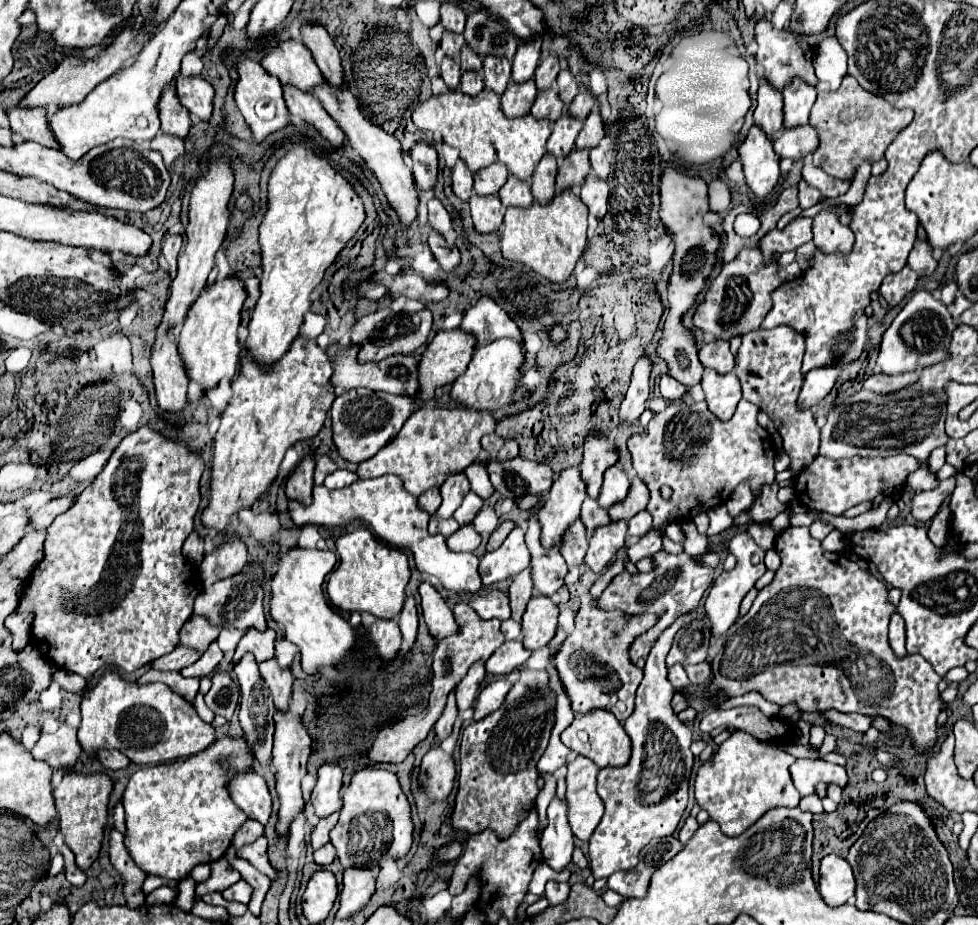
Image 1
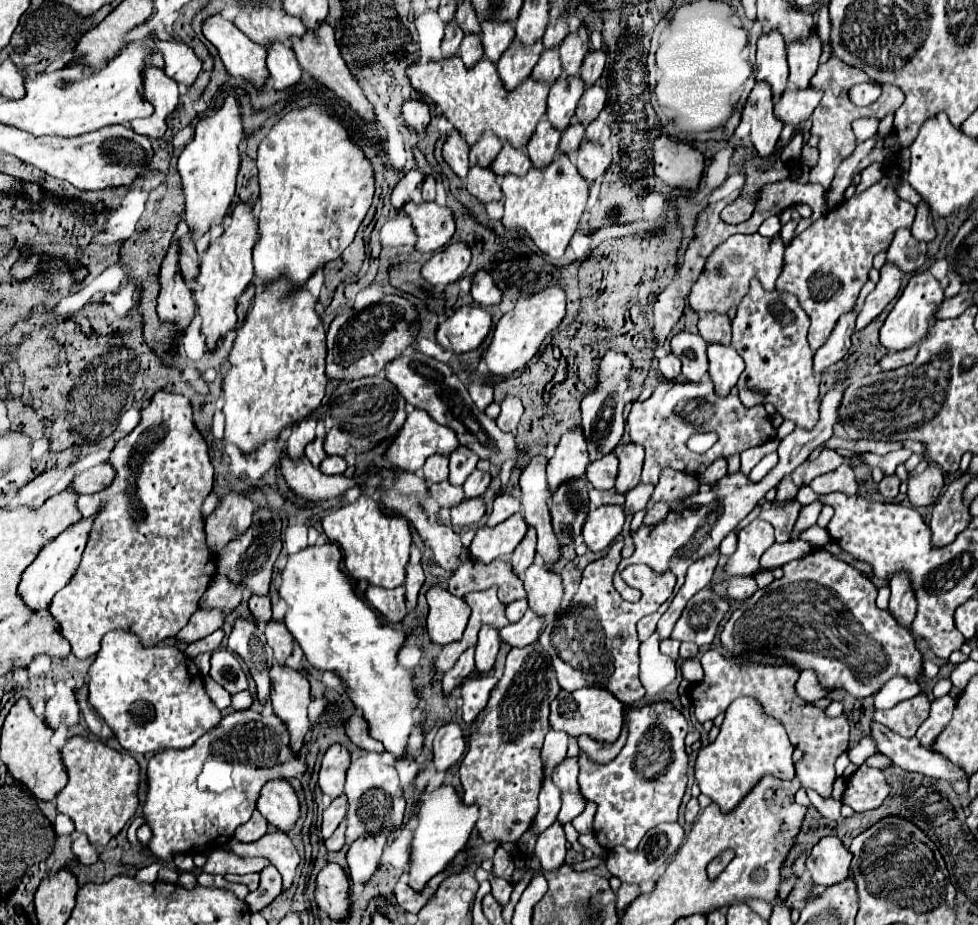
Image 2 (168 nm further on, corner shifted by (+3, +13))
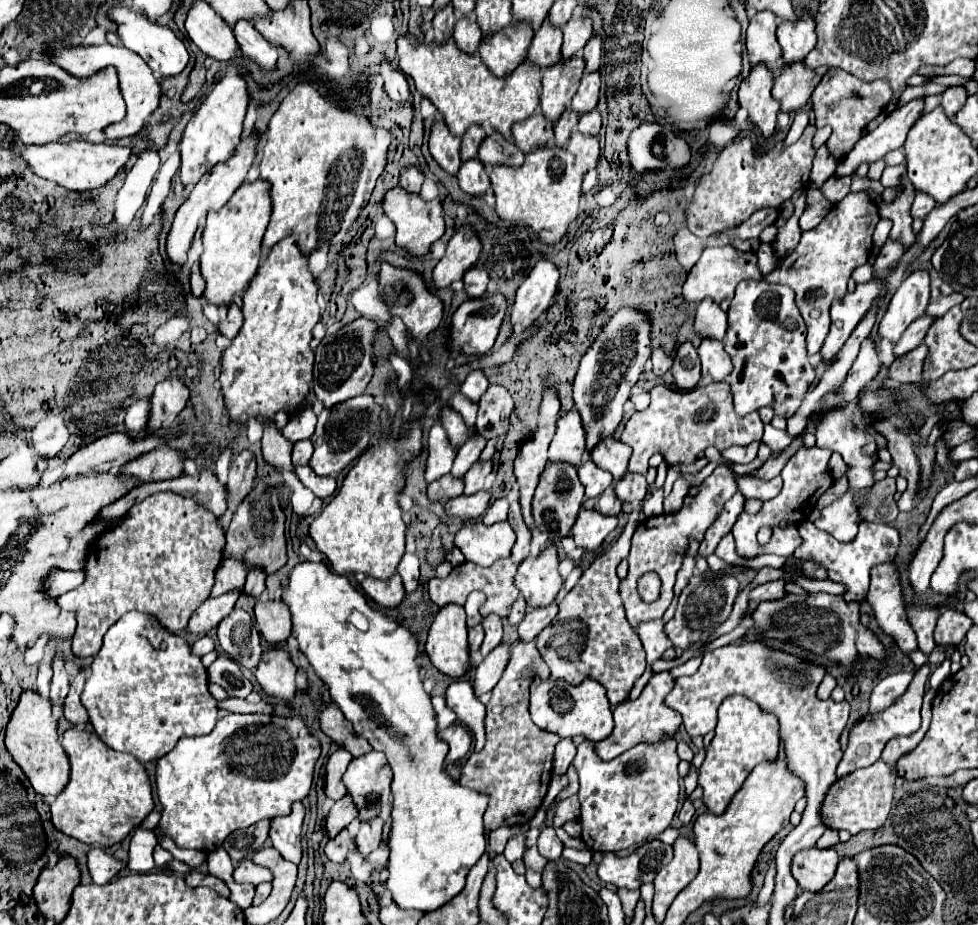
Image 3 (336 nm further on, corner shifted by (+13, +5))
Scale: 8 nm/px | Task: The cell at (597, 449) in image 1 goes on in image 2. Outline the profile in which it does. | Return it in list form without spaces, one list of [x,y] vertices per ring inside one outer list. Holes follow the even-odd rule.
[[[606,351],[596,371],[596,385],[582,399],[582,427],[586,431],[586,443],[590,459],[598,459],[610,453],[622,439],[624,433],[624,391],[628,389],[628,375],[632,369],[632,359],[620,351]]]

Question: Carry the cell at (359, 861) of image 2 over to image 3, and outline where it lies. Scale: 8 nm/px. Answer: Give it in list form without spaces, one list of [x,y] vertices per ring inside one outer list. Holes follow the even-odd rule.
[[[376,817],[372,821],[364,821],[360,825],[360,831],[356,835],[356,851],[362,857],[368,857],[372,851],[376,851],[380,847],[382,827],[384,827],[384,821],[380,817]]]

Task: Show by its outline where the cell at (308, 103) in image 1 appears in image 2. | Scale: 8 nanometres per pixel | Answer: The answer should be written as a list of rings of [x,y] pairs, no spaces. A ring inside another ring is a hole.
[[[272,41],[268,47],[268,57],[266,57],[266,67],[270,71],[270,79],[274,81],[276,89],[286,89],[290,85],[296,85],[302,71],[298,67],[294,51],[280,41]]]

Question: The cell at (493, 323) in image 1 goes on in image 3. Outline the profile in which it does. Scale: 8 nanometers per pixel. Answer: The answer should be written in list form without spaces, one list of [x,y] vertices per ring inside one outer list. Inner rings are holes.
[[[472,267],[464,275],[464,291],[468,293],[470,299],[480,299],[486,293],[488,285],[488,273],[480,267]]]

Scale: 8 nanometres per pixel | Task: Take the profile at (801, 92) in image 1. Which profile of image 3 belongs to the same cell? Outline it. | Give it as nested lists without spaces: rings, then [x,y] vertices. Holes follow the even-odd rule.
[[[804,11],[796,23],[782,23],[776,35],[784,53],[784,65],[802,63],[806,55],[816,47],[814,17]]]

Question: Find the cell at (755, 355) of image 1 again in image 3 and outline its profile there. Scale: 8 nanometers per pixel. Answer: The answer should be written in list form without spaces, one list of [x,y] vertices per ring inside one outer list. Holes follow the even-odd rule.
[[[746,279],[736,287],[724,337],[724,347],[734,363],[728,385],[734,393],[736,415],[742,417],[760,407],[772,407],[774,415],[782,417],[796,413],[796,407],[800,407],[814,381],[814,367],[806,359],[804,339],[806,327],[790,287],[754,279]]]

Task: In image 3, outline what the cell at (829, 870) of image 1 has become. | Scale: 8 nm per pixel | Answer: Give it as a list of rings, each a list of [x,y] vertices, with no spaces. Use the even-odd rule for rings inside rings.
[[[804,849],[792,859],[792,875],[804,891],[822,891],[836,873],[838,853],[830,849]]]

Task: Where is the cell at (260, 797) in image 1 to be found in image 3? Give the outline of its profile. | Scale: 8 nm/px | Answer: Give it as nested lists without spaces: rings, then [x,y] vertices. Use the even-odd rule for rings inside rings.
[[[292,803],[290,815],[280,815],[270,821],[270,839],[274,849],[280,851],[280,855],[292,863],[300,863],[302,851],[300,851],[300,827],[304,821],[304,805]]]

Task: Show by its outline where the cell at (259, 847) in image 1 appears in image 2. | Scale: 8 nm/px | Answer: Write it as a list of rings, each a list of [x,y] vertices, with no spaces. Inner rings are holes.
[[[266,833],[262,839],[254,843],[238,843],[236,839],[230,841],[232,853],[242,857],[266,857],[270,863],[280,871],[284,881],[284,891],[292,887],[296,877],[296,867],[300,865],[300,855],[296,847],[292,845],[290,837],[286,833]]]

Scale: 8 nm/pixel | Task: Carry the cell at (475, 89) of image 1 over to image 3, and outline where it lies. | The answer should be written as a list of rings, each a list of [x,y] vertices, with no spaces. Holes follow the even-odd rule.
[[[474,17],[458,19],[454,25],[454,41],[460,47],[460,51],[474,55],[482,43],[482,33]]]

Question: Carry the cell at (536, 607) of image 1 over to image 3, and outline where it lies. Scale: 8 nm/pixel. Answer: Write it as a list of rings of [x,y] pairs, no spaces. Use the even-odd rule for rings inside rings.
[[[550,545],[538,557],[524,559],[518,567],[514,585],[524,595],[528,609],[548,607],[562,587],[562,577],[558,575],[556,547]]]

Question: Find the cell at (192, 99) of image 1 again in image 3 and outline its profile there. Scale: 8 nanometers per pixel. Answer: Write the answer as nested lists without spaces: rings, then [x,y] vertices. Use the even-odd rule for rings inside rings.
[[[126,5],[114,7],[108,17],[110,17],[110,21],[116,23],[118,37],[122,39],[124,47],[138,53],[148,63],[148,67],[154,71],[154,77],[166,79],[166,77],[176,77],[176,75],[182,73],[182,69],[188,63],[188,51],[186,51],[184,43],[174,35],[174,31],[148,21],[142,13],[136,13]]]

